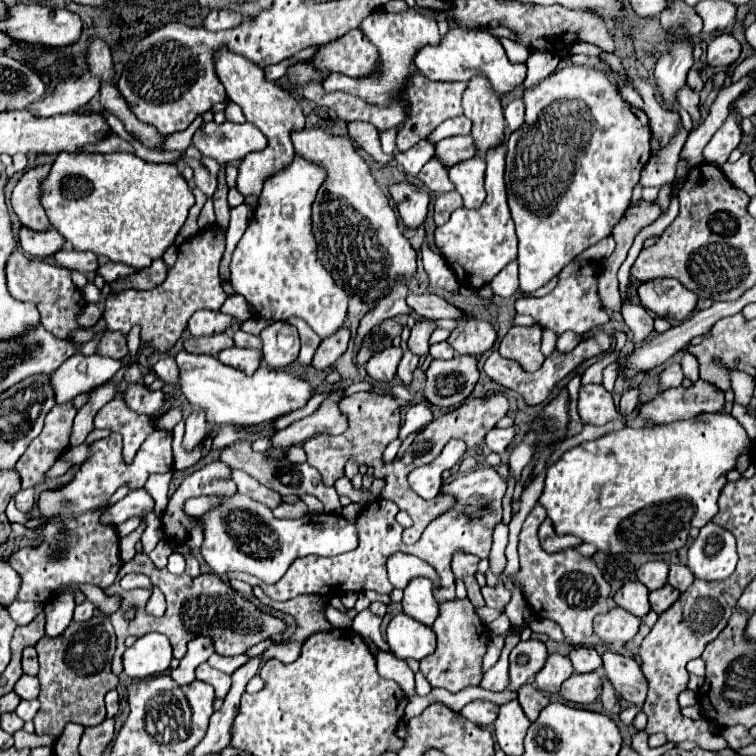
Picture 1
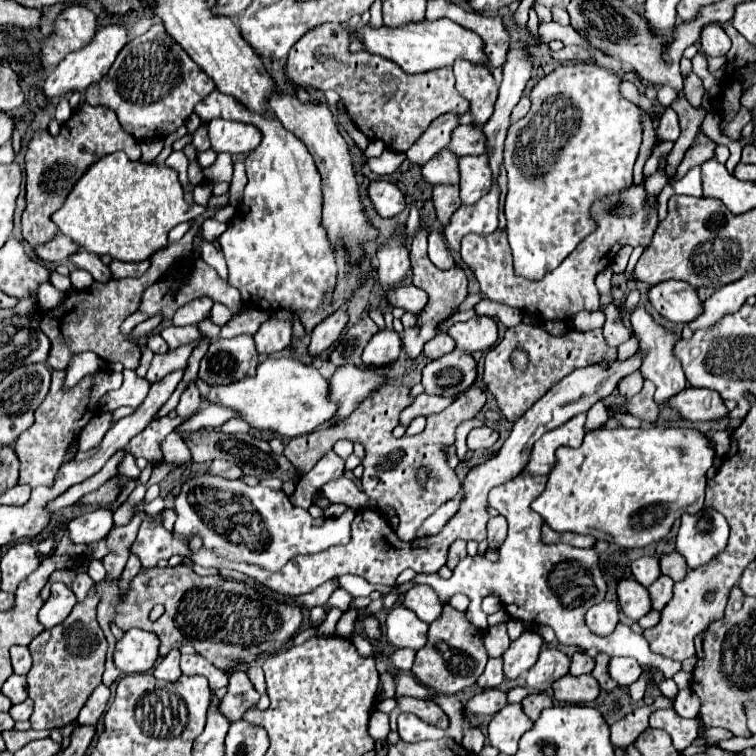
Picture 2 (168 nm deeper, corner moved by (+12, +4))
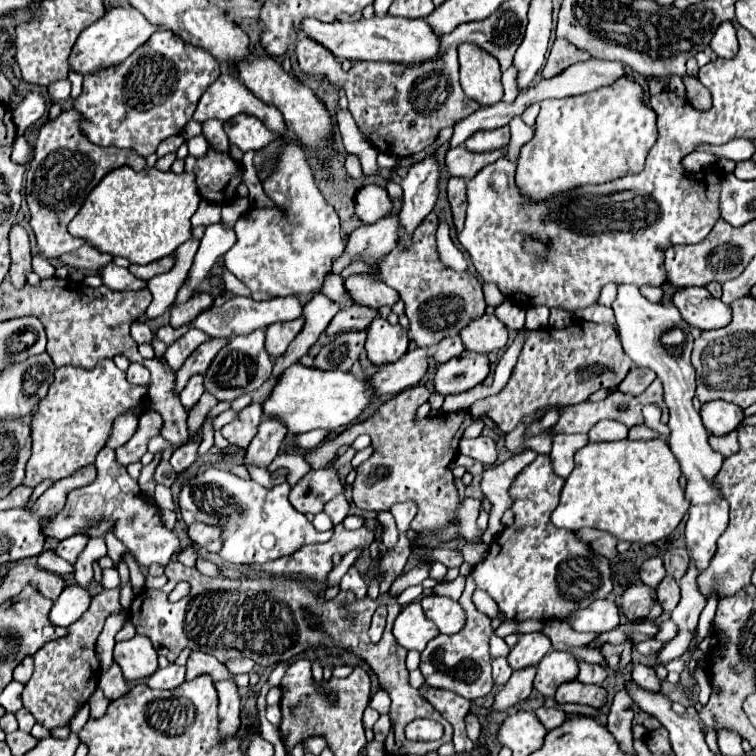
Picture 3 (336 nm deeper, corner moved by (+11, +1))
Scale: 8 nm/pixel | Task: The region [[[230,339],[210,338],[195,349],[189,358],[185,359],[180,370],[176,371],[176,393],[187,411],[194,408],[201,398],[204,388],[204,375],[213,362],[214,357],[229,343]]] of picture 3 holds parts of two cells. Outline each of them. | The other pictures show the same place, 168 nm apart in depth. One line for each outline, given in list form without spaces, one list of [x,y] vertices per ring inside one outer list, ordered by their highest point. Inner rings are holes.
[[[210,338],[195,349],[189,358],[185,359],[180,370],[176,371],[176,393],[185,388],[189,378],[193,375],[205,375],[214,357],[229,343],[230,339]]]
[[[197,374],[191,376],[183,391],[180,392],[181,403],[183,403],[187,411],[194,408],[204,391],[204,375]]]

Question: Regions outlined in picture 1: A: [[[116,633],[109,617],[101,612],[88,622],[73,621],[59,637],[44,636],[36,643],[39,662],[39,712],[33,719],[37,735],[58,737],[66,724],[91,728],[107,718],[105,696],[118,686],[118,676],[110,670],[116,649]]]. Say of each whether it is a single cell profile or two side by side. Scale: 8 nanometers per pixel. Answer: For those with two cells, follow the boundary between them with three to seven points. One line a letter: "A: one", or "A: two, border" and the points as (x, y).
A: one

